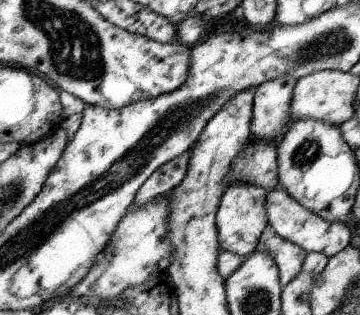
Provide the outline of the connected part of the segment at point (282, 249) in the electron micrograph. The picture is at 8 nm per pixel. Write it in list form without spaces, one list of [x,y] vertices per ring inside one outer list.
[[[267,226],[267,230],[262,231],[254,252],[255,250],[265,250],[271,254],[274,265],[279,270],[278,278],[281,286],[297,276],[299,264],[305,256],[299,246],[283,240],[273,230],[269,230],[269,226]]]

